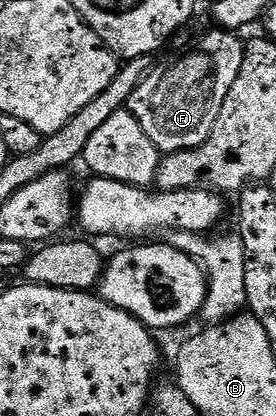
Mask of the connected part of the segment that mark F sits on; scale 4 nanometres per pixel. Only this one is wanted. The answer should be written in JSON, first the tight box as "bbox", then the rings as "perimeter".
{"bbox":[128,26,245,154],"perimeter":[[[213,26],[210,32],[205,32],[186,52],[165,60],[162,64],[154,63],[146,72],[139,86],[131,94],[128,109],[135,114],[139,126],[155,142],[155,146],[162,154],[182,152],[188,148],[197,148],[211,134],[223,106],[227,102],[227,94],[231,94],[231,86],[235,86],[235,78],[239,78],[239,70],[243,66],[245,44],[240,35],[220,26]]]}

